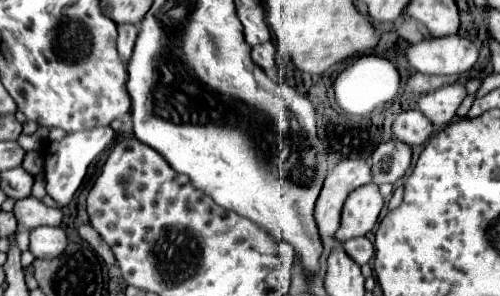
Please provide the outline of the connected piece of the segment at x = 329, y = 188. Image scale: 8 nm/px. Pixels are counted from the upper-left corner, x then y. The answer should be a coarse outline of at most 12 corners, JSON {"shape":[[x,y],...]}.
{"shape":[[364,158],[342,160],[326,176],[316,210],[326,270],[338,244],[340,210],[352,190],[372,182]]}

